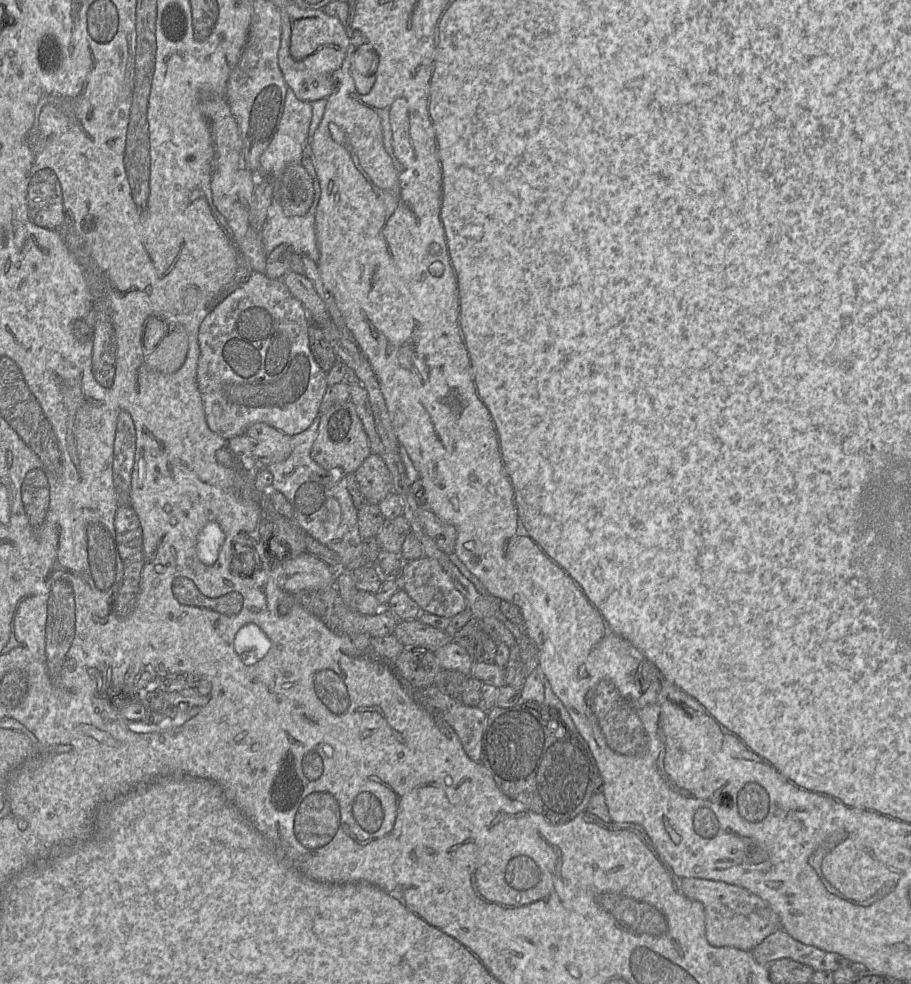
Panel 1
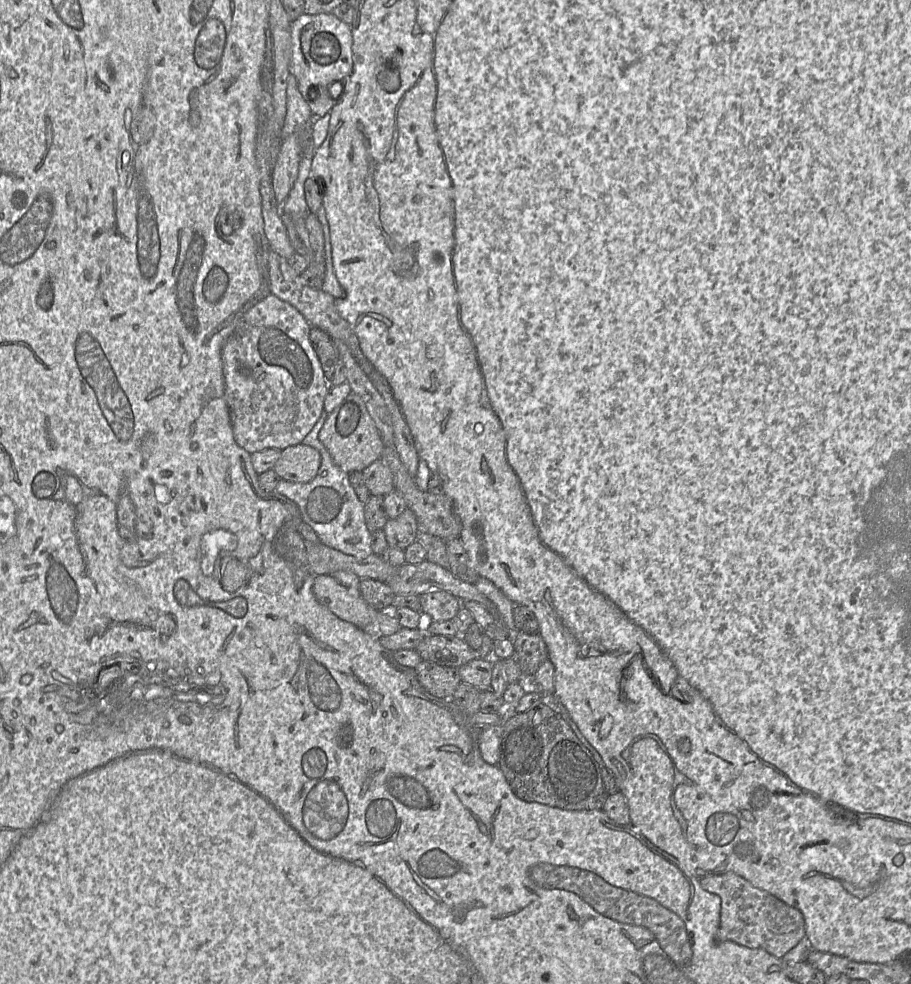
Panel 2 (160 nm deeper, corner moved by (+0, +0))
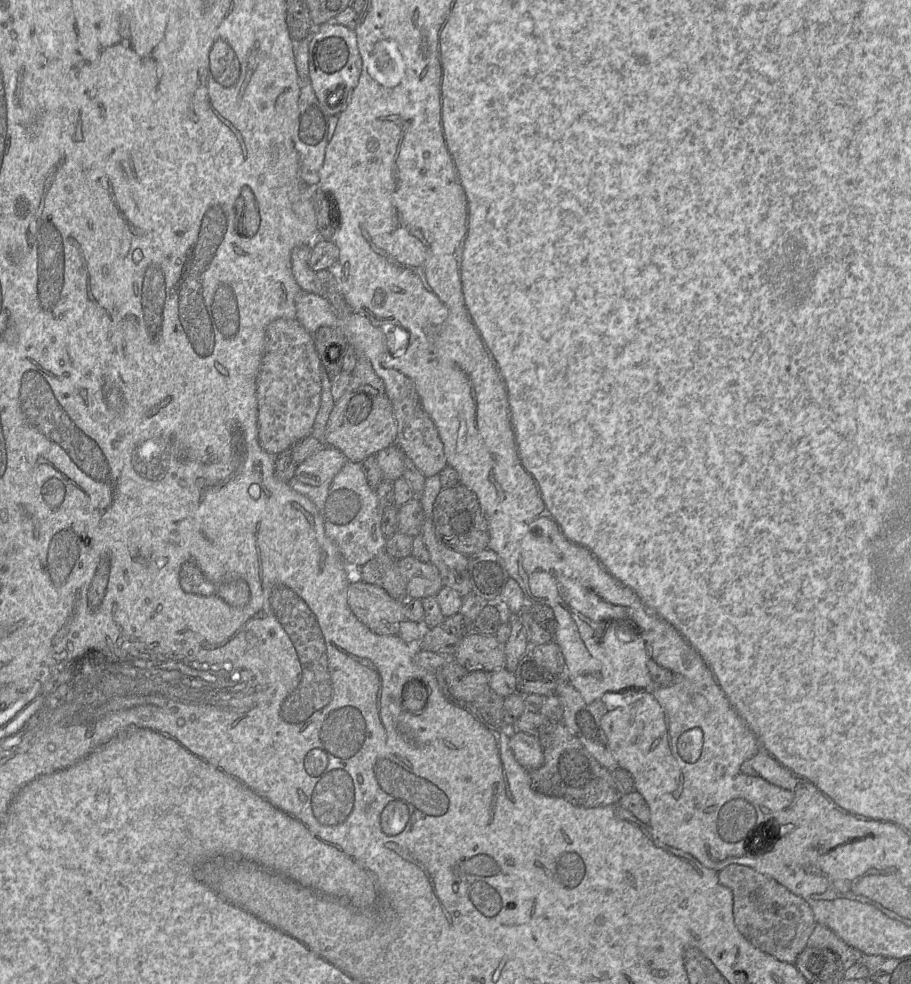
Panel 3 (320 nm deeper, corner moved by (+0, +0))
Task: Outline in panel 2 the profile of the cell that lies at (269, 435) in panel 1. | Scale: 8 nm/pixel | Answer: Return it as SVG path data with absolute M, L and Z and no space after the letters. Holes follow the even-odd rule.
M301 443L281 450L281 455L273 470L281 479L307 483L315 478L320 464L319 451Z

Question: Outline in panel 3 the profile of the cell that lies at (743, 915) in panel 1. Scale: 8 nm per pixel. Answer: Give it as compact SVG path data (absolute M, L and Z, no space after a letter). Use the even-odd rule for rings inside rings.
M730 864L717 874L720 884L729 888L733 894L733 918L740 933L754 947L780 961L794 964L797 956L806 948L808 939L816 925L816 920L809 904L774 879L745 865Z

